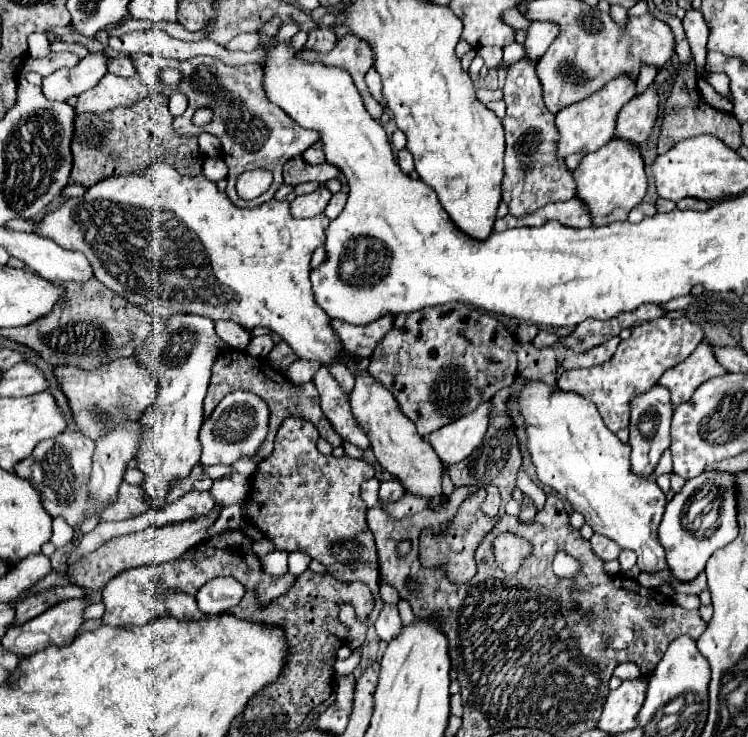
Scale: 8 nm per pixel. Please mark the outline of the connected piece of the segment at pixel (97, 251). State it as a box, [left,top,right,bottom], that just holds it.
[36,164,344,366]

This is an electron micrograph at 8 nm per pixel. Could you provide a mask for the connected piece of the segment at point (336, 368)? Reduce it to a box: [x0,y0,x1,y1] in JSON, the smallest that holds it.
[330,364,354,390]

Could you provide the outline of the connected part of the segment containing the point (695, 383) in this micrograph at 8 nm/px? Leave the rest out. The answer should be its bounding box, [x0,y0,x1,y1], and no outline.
[658,340,726,408]

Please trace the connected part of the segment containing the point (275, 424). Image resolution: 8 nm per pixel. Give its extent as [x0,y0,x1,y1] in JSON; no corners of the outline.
[204,348,342,460]

